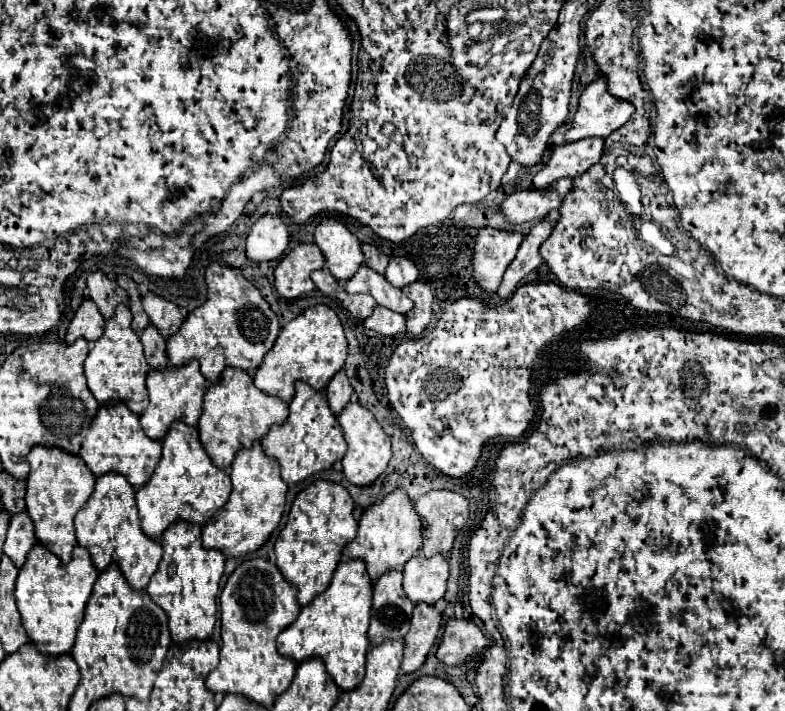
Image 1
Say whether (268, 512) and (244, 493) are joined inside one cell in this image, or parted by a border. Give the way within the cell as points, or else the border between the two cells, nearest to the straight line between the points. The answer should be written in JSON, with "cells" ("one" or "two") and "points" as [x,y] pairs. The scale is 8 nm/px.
{"cells":"one","points":[[255,506]]}

